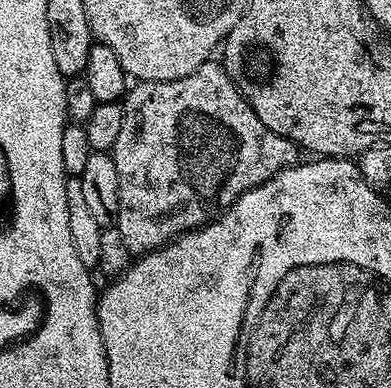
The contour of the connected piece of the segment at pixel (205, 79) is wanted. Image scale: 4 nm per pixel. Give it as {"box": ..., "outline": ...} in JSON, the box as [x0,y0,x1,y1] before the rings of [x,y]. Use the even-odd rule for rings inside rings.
{"box":[111,62,299,257],"outline":[[[220,62],[199,65],[187,77],[158,83],[134,82],[123,106],[123,125],[111,152],[115,173],[119,173],[119,217],[115,226],[133,257],[146,255],[187,231],[213,222],[240,195],[263,185],[263,181],[299,159],[298,144],[279,137],[259,121],[255,109],[241,96]]]}

